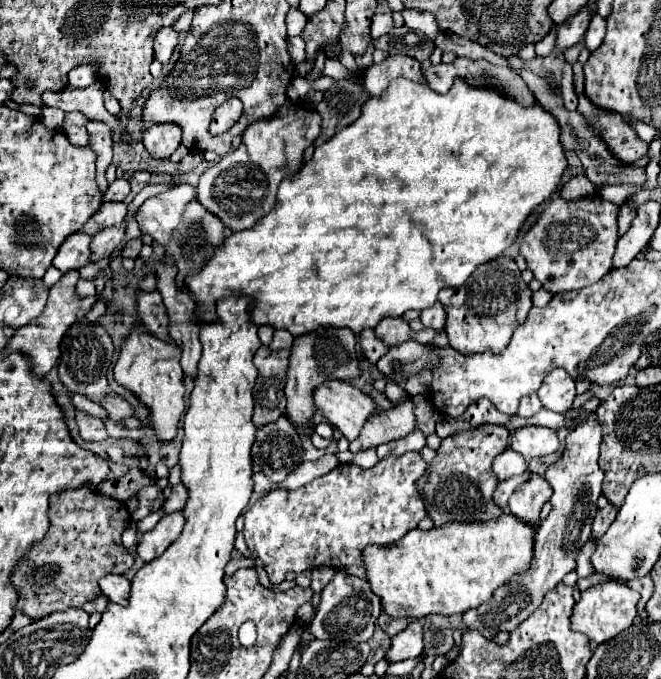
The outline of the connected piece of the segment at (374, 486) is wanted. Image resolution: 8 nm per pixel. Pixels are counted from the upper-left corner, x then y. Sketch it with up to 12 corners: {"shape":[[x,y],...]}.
{"shape":[[419,452],[339,464],[243,514],[271,582],[361,566],[425,518]]}

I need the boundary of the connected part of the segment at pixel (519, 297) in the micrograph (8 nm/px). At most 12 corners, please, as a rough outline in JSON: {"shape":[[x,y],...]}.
{"shape":[[513,260],[439,292],[449,346],[501,352],[531,310]]}

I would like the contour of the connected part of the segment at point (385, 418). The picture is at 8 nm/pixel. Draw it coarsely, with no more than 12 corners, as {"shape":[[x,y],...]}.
{"shape":[[389,382],[385,394],[395,408],[381,410],[351,452],[377,448],[415,430],[413,402]]}

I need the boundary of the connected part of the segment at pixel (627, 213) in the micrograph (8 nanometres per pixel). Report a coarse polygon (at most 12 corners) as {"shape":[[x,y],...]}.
{"shape":[[627,204],[619,210],[619,236],[629,230],[635,216]]}

